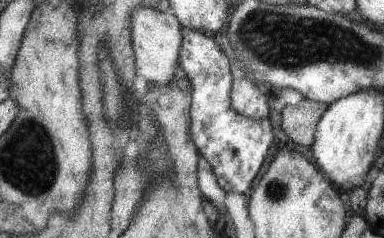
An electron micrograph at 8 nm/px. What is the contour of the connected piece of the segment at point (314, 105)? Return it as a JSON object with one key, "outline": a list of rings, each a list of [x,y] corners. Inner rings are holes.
{"outline":[[[303,98],[295,106],[285,106],[277,118],[283,140],[289,136],[293,142],[301,146],[309,146],[314,142],[314,131],[317,120],[328,106]]]}

